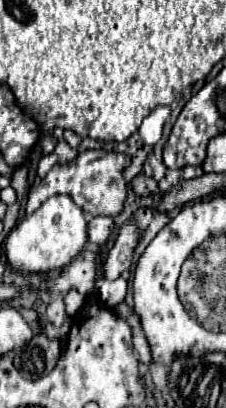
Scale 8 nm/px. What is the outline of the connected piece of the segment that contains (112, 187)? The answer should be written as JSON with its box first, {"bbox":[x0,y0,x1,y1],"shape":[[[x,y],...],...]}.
{"bbox":[26,151,128,217],"shape":[[[86,151],[80,153],[68,165],[56,165],[36,187],[30,189],[26,201],[26,215],[32,215],[50,195],[70,195],[76,205],[80,205],[90,215],[110,215],[116,217],[126,201],[126,181],[122,177],[122,169],[128,165],[128,157],[122,153],[108,151]]]}

